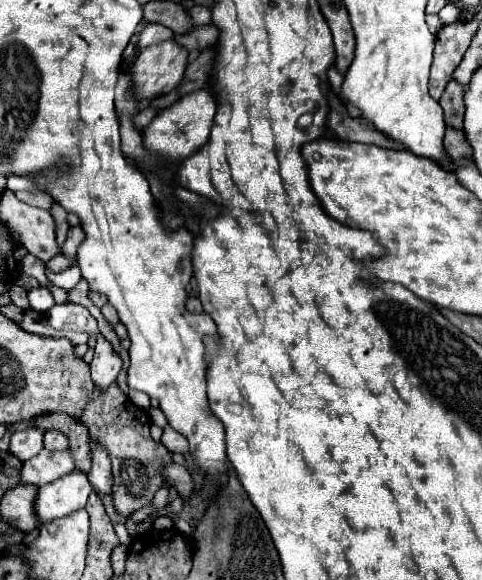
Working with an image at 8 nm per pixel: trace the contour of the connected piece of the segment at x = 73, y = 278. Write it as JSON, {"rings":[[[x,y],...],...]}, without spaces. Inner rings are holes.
{"rings":[[[71,265],[69,269],[65,269],[65,271],[61,271],[61,273],[55,273],[53,283],[55,283],[57,287],[69,291],[69,289],[73,289],[73,287],[79,283],[79,279],[81,279],[81,269],[79,269],[77,265]]]}

